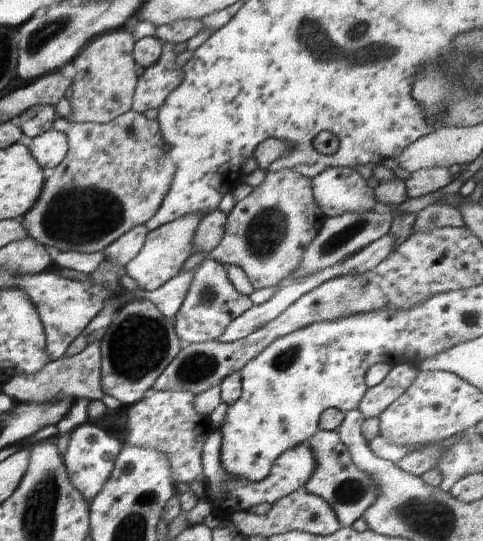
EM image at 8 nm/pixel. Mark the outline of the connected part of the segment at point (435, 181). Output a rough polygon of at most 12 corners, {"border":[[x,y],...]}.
{"border":[[448,167],[414,171],[403,182],[412,199],[439,191],[454,176]]}

